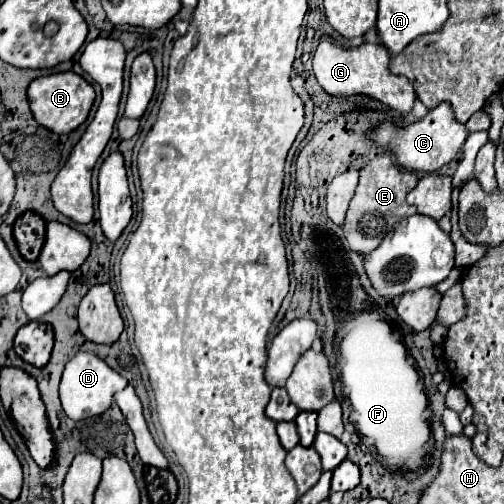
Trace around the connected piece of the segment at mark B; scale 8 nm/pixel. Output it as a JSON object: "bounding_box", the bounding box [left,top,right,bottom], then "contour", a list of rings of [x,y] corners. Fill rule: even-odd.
{"bounding_box":[27,72,95,134],"contour":[[[59,72],[59,74],[35,78],[29,84],[27,96],[29,96],[31,112],[41,126],[49,128],[55,134],[69,134],[87,120],[89,110],[95,100],[95,90],[83,76],[75,72]]]}

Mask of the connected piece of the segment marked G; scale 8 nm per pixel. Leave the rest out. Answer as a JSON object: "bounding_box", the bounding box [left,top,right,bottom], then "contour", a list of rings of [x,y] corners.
{"bounding_box":[313,42,415,112],"contour":[[[321,42],[313,56],[313,74],[317,76],[319,84],[333,96],[353,96],[353,94],[367,94],[397,112],[409,112],[413,108],[415,90],[411,82],[403,76],[391,74],[389,68],[389,50],[379,42],[363,42],[357,48],[335,46],[331,42]]]}

